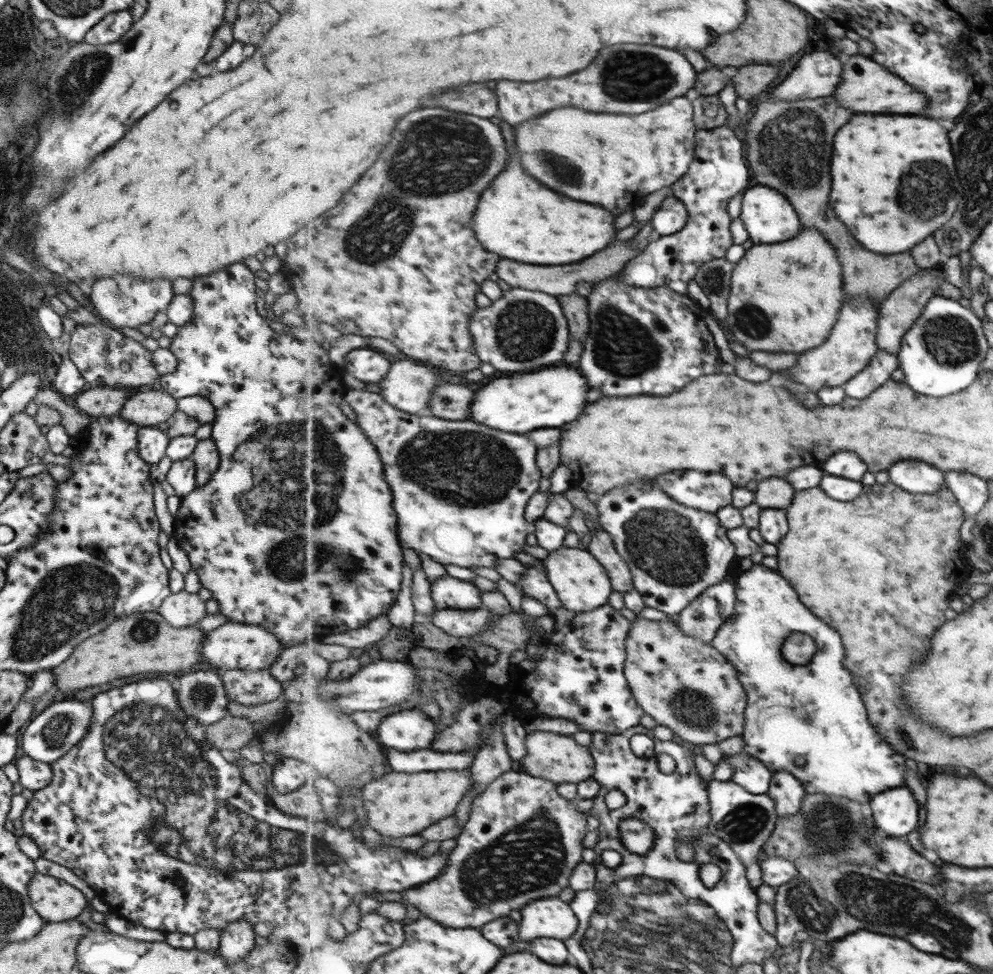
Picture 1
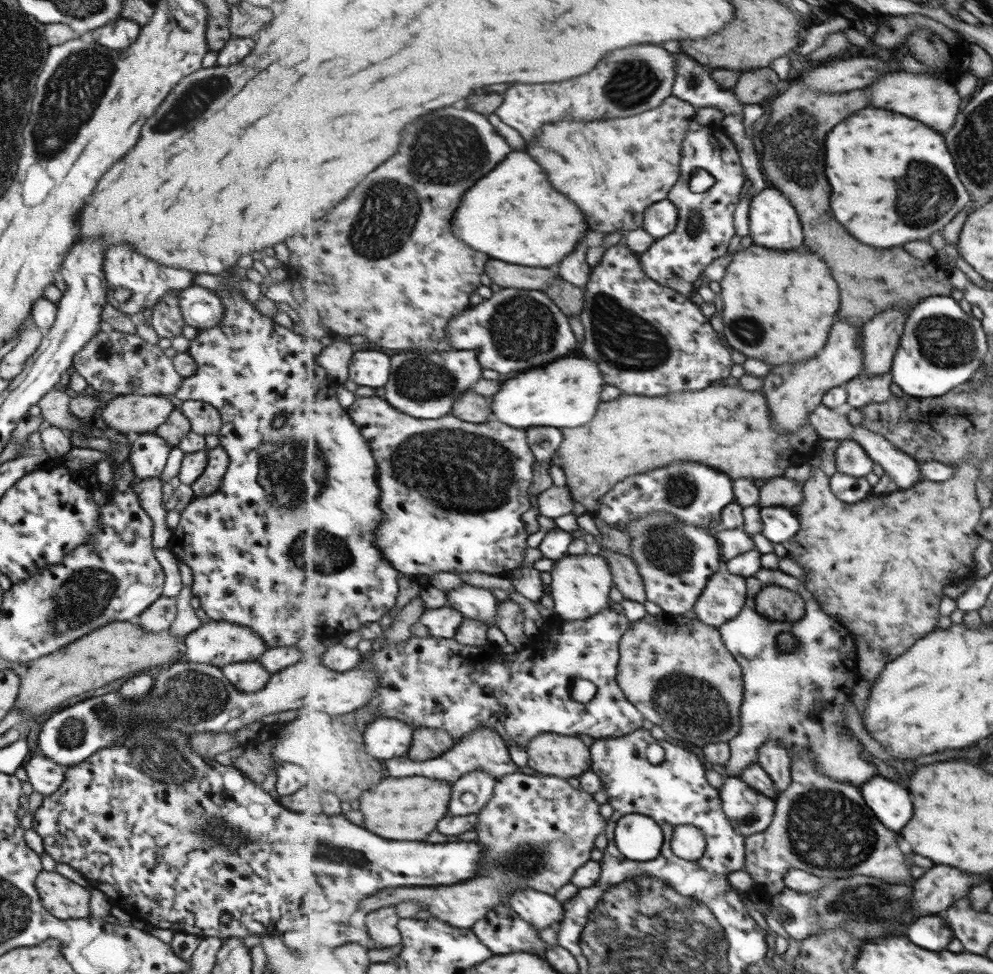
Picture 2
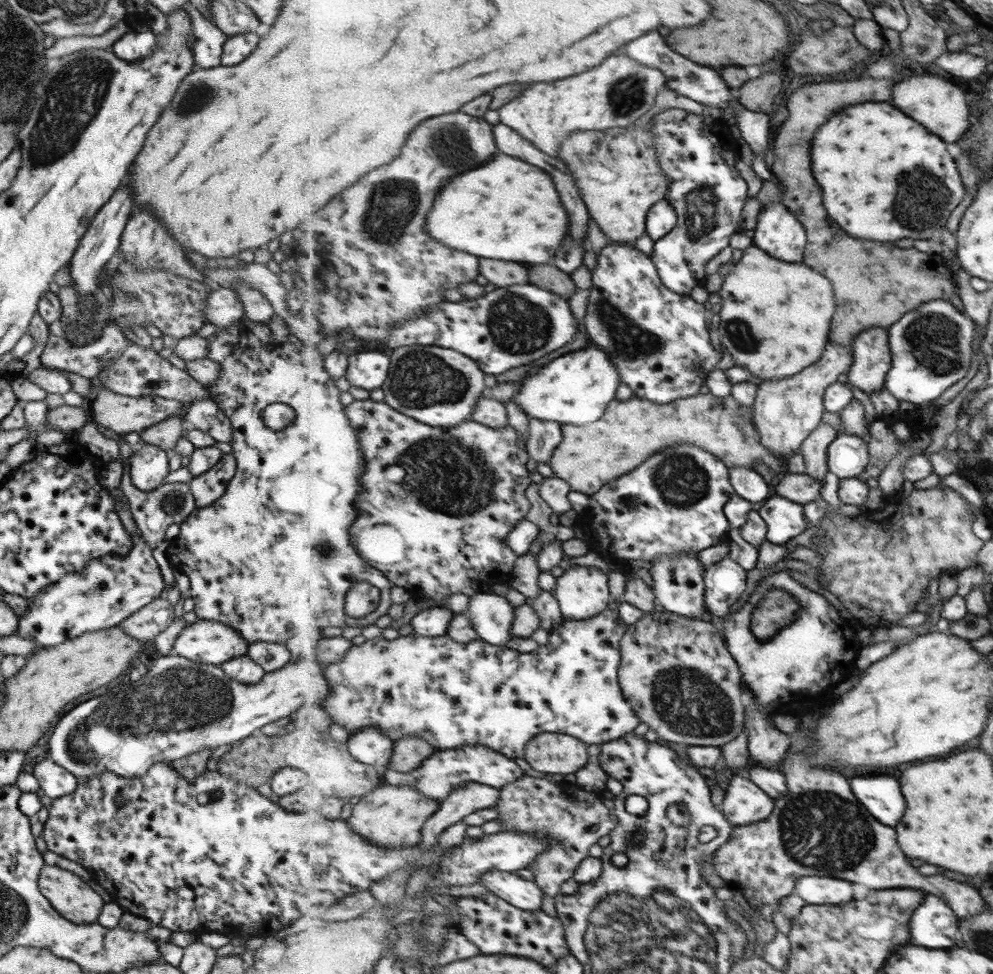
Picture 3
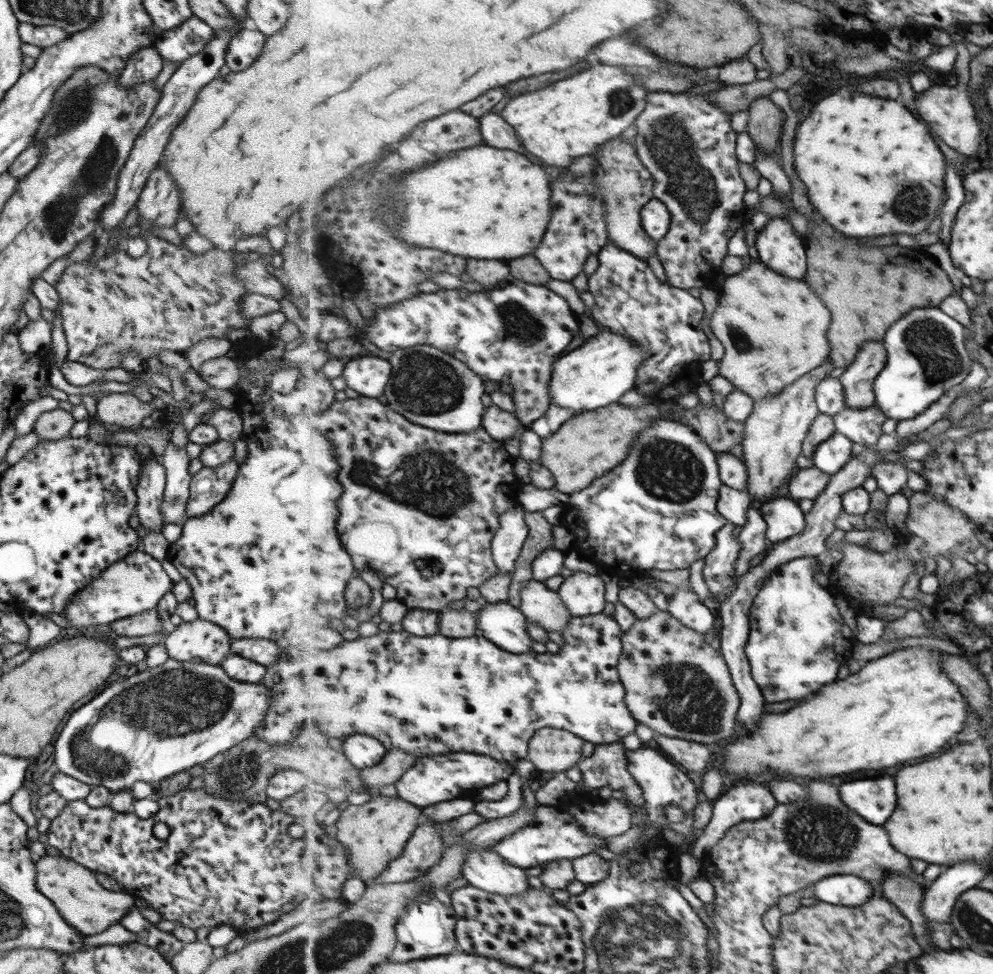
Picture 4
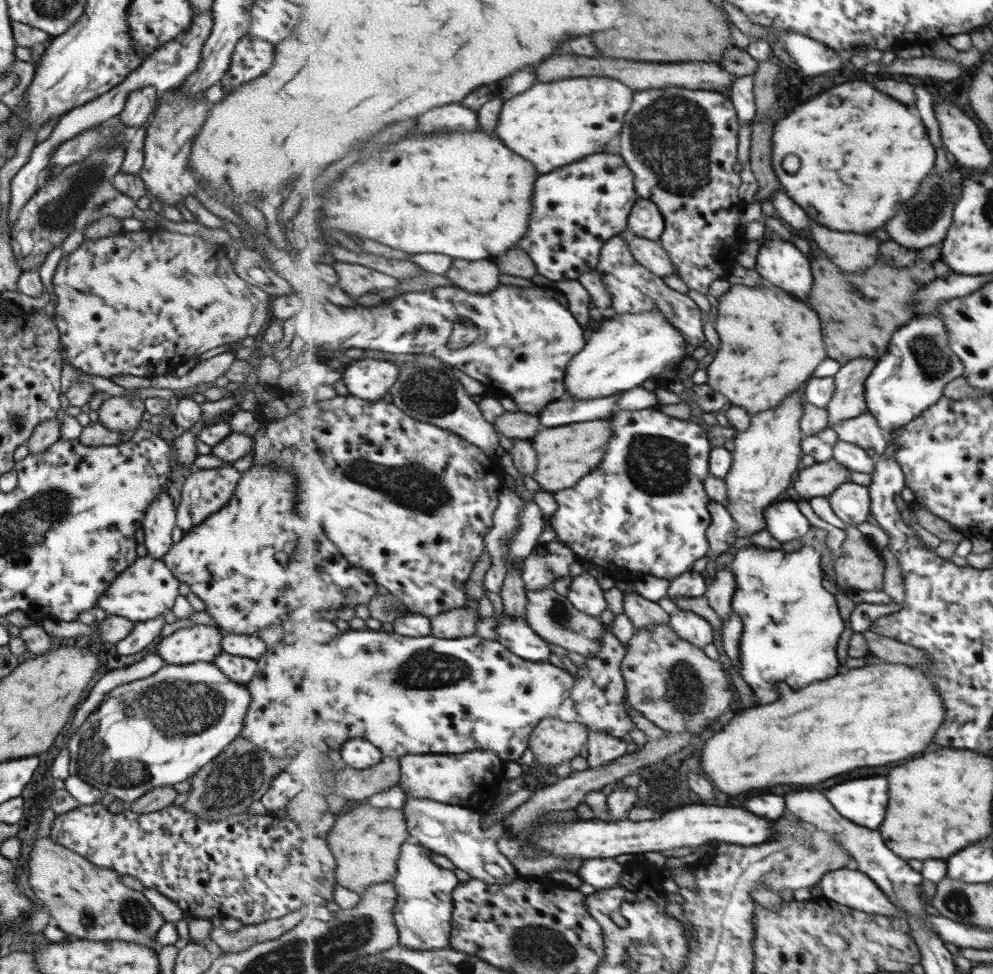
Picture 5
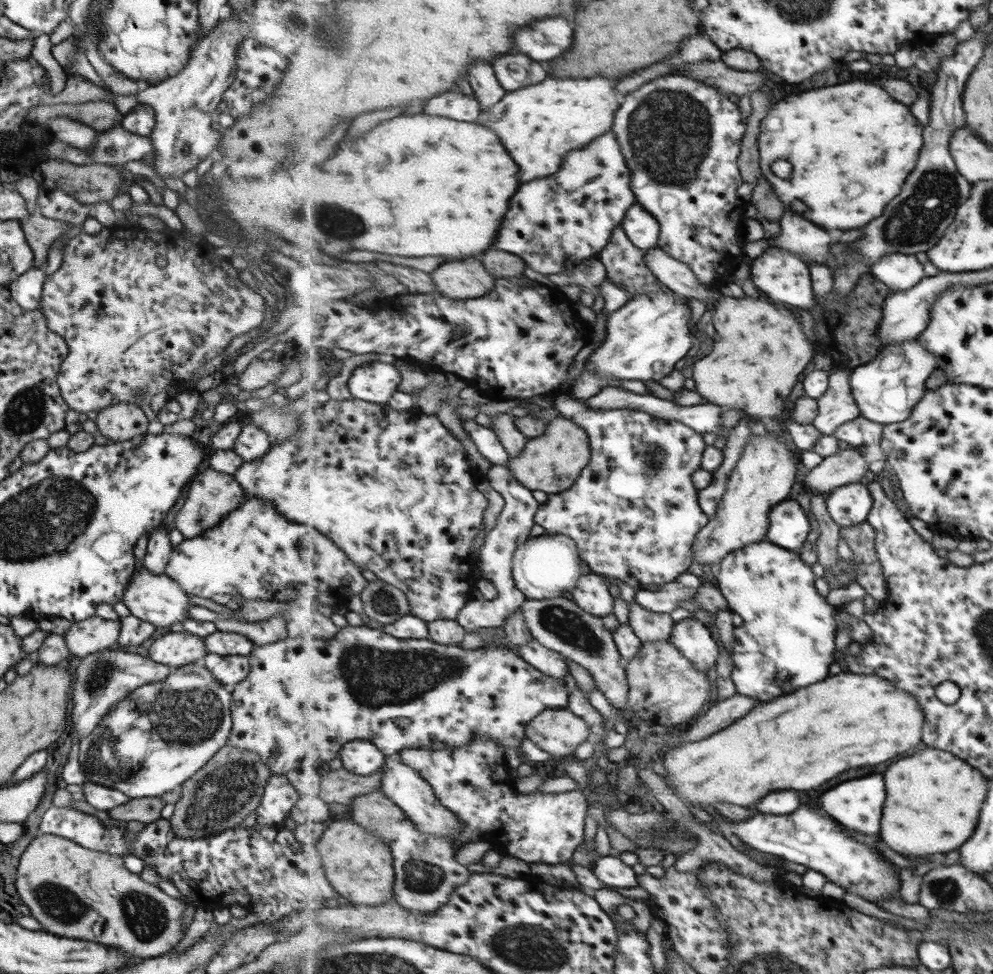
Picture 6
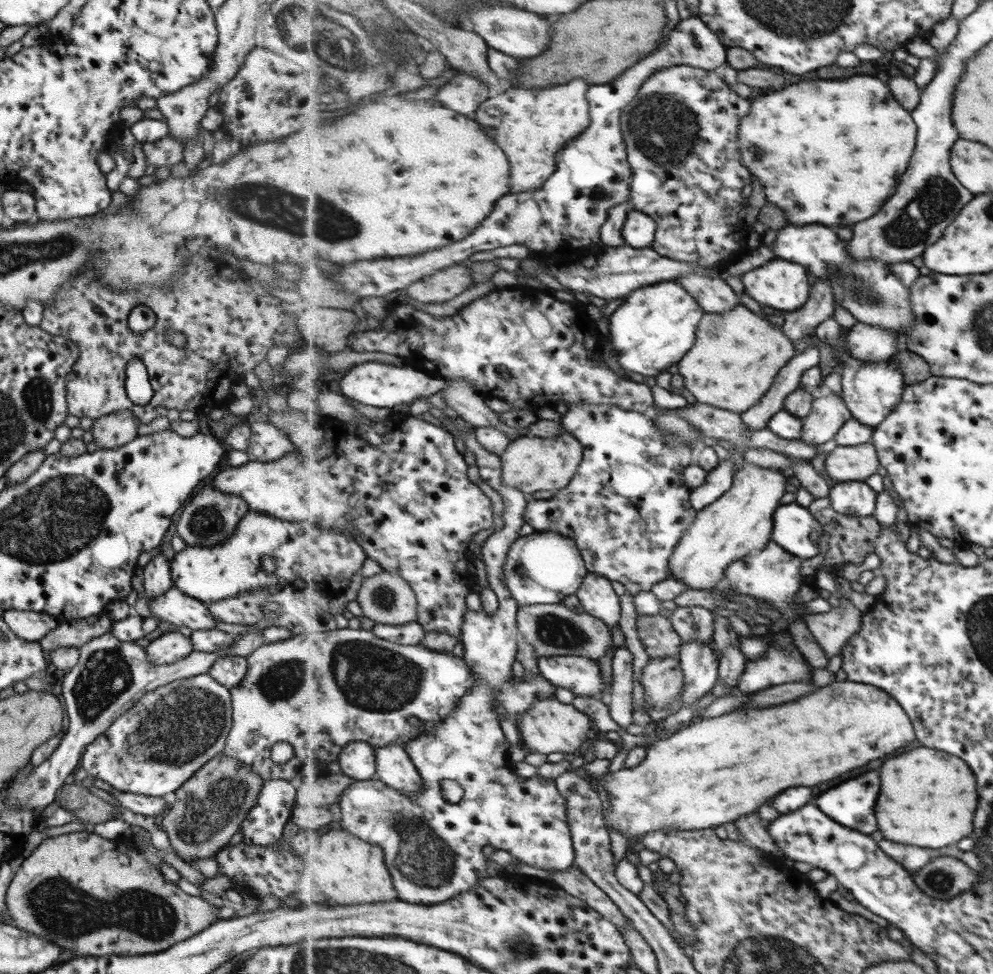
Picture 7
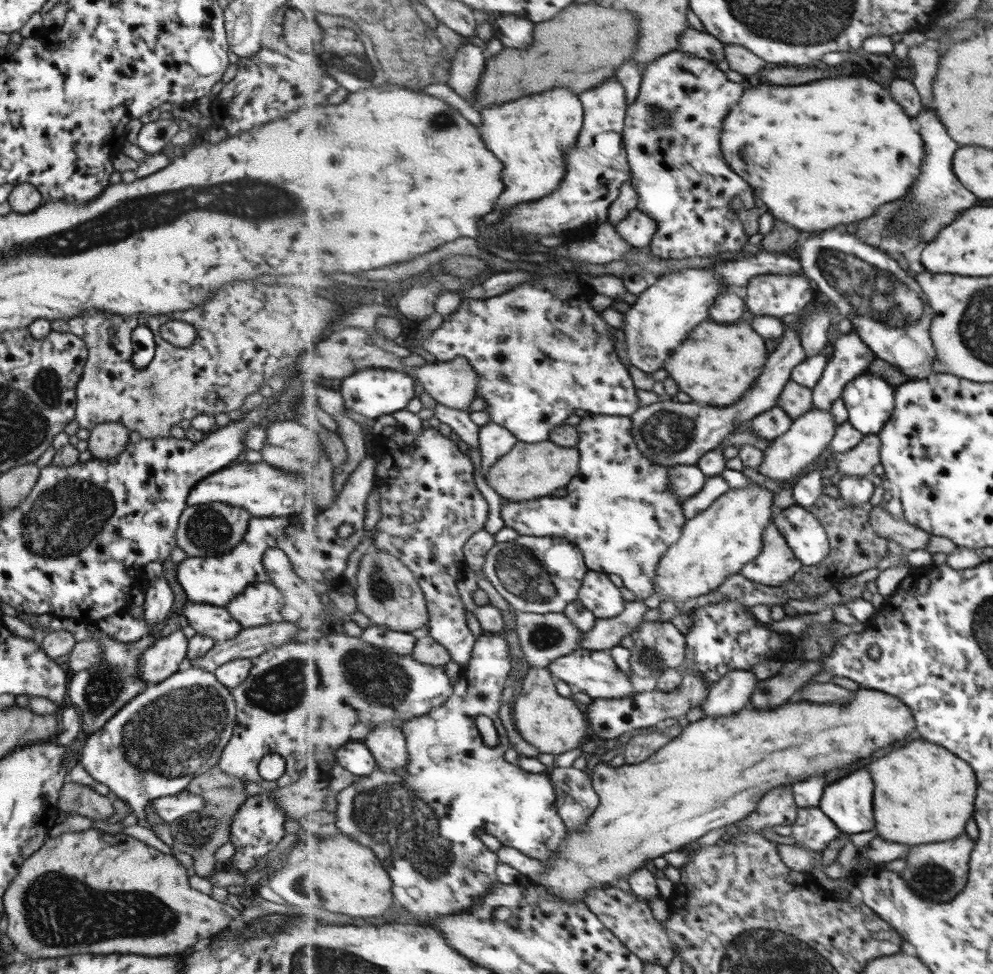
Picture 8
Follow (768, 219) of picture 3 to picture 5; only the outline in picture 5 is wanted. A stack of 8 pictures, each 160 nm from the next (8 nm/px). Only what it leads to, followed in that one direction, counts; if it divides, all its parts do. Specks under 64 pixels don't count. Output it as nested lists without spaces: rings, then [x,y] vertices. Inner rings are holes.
[[[781,237],[763,242],[757,255],[755,269],[764,282],[773,283],[787,294],[807,302],[815,281],[812,261],[791,242],[785,241]]]

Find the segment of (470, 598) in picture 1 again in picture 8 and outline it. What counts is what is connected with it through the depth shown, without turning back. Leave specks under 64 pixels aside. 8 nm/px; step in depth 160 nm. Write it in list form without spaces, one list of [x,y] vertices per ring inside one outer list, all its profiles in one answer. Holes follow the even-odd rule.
[[[581,647],[567,656],[557,658],[547,668],[552,671],[555,680],[562,680],[573,690],[585,692],[594,699],[625,698],[638,693],[633,688],[633,682],[629,679],[628,674],[618,667],[609,650],[589,650]]]

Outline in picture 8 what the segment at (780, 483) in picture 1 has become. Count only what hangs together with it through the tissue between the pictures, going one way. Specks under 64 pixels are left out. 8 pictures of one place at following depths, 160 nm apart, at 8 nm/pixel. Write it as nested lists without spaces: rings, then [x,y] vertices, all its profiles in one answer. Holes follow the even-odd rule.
[[[867,435],[853,450],[845,454],[829,453],[830,458],[846,476],[870,477],[881,461],[882,441],[878,435]]]

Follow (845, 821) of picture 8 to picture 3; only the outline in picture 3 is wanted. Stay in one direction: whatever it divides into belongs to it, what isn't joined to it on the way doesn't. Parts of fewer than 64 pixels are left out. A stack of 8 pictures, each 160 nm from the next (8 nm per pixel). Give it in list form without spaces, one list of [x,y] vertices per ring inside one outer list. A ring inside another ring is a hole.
[[[861,776],[853,780],[853,792],[869,812],[887,826],[897,826],[907,810],[901,784],[893,776]]]

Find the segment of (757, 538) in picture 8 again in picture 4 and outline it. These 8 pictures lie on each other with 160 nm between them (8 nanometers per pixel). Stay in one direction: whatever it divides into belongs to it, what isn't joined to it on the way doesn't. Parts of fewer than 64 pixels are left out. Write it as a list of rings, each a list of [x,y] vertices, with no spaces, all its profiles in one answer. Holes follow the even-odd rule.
[[[869,341],[856,356],[856,360],[849,365],[845,372],[841,374],[839,380],[843,383],[846,390],[846,399],[851,408],[864,409],[876,404],[876,394],[874,384],[877,376],[883,372],[888,365],[888,350],[884,343],[879,341]],[[829,358],[817,369],[801,377],[780,393],[765,397],[764,400],[754,403],[753,413],[747,418],[745,435],[741,446],[743,461],[747,465],[747,494],[751,495],[755,505],[759,506],[770,500],[771,495],[781,491],[793,478],[793,466],[797,458],[803,455],[804,442],[809,430],[820,417],[820,407],[817,404],[817,387],[829,378],[835,370],[834,362]]]

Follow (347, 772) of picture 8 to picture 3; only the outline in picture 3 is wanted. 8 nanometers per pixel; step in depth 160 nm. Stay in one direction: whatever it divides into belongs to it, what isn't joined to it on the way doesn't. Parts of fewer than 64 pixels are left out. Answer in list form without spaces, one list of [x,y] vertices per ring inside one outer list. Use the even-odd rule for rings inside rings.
[[[371,726],[344,737],[349,752],[359,762],[383,769],[392,761],[396,742],[383,729]]]

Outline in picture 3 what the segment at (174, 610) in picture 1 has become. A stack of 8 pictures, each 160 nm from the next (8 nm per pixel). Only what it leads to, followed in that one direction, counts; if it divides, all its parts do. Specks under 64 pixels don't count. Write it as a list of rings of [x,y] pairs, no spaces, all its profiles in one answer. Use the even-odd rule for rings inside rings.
[[[159,596],[122,620],[119,627],[127,636],[138,641],[147,641],[165,629],[173,619],[173,605]]]

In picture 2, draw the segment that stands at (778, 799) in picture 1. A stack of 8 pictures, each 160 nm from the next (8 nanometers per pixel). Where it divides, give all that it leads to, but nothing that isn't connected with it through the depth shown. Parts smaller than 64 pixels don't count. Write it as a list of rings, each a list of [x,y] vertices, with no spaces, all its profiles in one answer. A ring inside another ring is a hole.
[[[770,740],[760,749],[757,762],[770,774],[779,794],[793,784],[792,755],[784,742]]]

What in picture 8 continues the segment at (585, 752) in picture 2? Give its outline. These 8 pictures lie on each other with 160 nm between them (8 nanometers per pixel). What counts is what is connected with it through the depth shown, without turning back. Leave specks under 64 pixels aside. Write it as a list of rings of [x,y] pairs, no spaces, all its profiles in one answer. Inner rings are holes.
[[[530,666],[519,685],[517,701],[511,707],[512,720],[522,738],[539,752],[571,755],[585,742],[590,724],[583,710],[570,697],[557,692],[555,681],[548,668]]]

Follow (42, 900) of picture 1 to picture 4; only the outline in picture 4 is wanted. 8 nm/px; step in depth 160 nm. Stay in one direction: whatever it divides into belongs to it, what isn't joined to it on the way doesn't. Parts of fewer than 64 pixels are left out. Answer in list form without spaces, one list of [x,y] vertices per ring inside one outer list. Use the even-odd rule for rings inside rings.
[[[61,854],[59,857],[45,855],[35,858],[34,869],[36,889],[55,906],[63,922],[83,937],[101,934],[111,924],[120,924],[121,918],[135,907],[132,897],[101,887],[91,870]]]

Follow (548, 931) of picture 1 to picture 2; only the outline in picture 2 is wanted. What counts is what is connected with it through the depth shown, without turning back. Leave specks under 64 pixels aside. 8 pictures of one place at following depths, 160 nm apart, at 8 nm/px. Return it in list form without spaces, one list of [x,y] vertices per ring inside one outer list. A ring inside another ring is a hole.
[[[517,888],[511,893],[510,907],[523,916],[539,931],[563,923],[565,919],[564,904],[557,898],[532,888]]]

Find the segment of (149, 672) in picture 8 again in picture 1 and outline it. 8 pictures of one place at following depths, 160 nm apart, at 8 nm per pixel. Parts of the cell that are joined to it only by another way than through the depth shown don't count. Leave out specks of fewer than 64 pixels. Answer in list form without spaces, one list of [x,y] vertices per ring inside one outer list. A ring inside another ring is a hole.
[[[216,620],[216,627],[204,633],[204,639],[200,646],[203,660],[219,671],[233,669],[267,671],[283,649],[276,636],[261,628],[261,626],[236,623],[229,620],[227,622]]]

